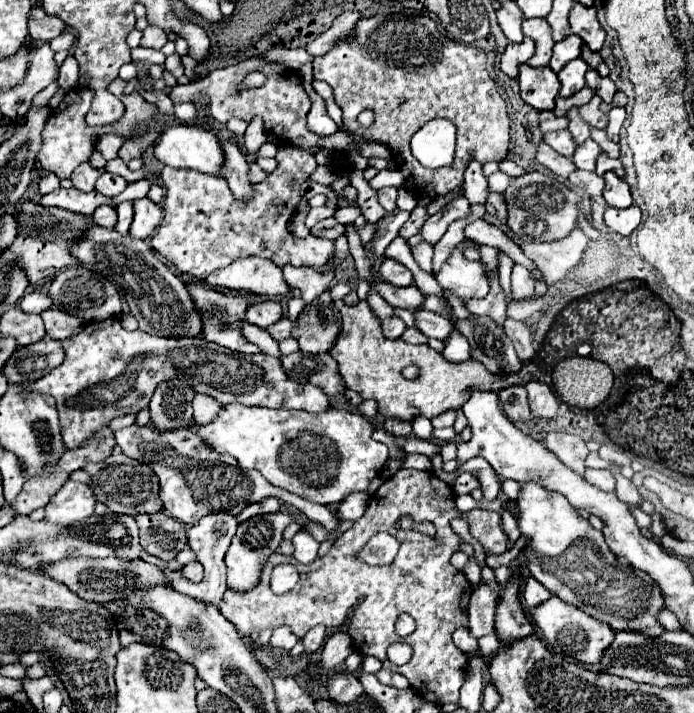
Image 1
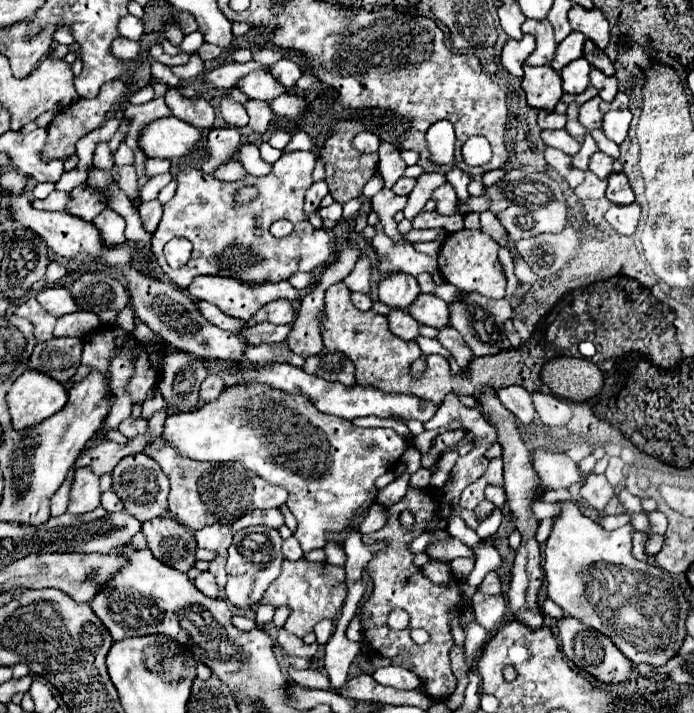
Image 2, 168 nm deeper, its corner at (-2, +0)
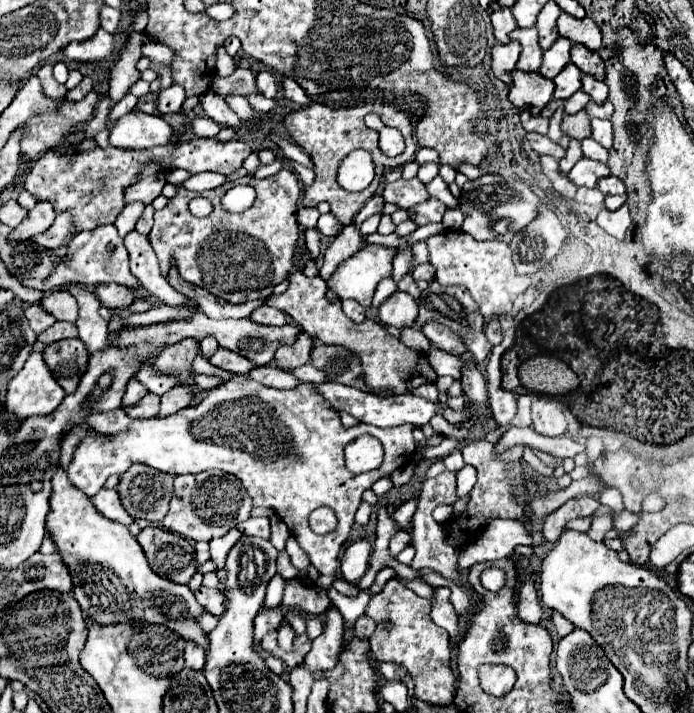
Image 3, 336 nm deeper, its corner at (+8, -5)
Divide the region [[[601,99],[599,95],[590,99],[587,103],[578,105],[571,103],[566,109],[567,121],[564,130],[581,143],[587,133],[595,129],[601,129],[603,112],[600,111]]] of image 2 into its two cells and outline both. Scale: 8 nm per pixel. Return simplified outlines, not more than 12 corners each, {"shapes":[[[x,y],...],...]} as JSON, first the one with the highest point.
{"shapes":[[[599,95],[580,105],[578,121],[587,133],[601,129]],[[580,105],[566,109],[564,130],[581,143],[587,134],[578,121]]]}

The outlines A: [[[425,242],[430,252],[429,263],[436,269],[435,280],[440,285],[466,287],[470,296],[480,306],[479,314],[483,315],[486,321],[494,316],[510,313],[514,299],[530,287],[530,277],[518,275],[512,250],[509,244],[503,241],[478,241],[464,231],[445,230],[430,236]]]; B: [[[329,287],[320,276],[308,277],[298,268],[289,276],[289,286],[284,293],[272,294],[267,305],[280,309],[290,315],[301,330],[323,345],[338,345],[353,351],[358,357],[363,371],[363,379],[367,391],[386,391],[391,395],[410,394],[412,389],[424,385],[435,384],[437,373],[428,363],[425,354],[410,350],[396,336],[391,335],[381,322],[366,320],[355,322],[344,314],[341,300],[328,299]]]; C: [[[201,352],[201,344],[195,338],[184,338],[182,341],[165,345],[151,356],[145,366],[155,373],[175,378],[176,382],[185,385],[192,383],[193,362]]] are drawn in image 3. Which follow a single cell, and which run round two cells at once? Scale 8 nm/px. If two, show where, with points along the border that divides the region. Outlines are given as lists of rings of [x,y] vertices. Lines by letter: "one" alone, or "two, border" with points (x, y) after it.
A: one
B: one
C: one

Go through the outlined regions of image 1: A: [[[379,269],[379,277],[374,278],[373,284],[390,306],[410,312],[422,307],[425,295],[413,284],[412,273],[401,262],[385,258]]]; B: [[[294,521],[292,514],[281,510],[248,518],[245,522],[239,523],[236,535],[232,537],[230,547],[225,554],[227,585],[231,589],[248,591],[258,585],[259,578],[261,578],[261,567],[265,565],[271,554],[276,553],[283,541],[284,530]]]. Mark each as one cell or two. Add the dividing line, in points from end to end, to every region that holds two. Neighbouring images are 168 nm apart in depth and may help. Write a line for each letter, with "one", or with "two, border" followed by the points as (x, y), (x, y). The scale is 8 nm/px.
A: two, border (379, 277), (392, 285), (402, 286), (412, 283)
B: one

